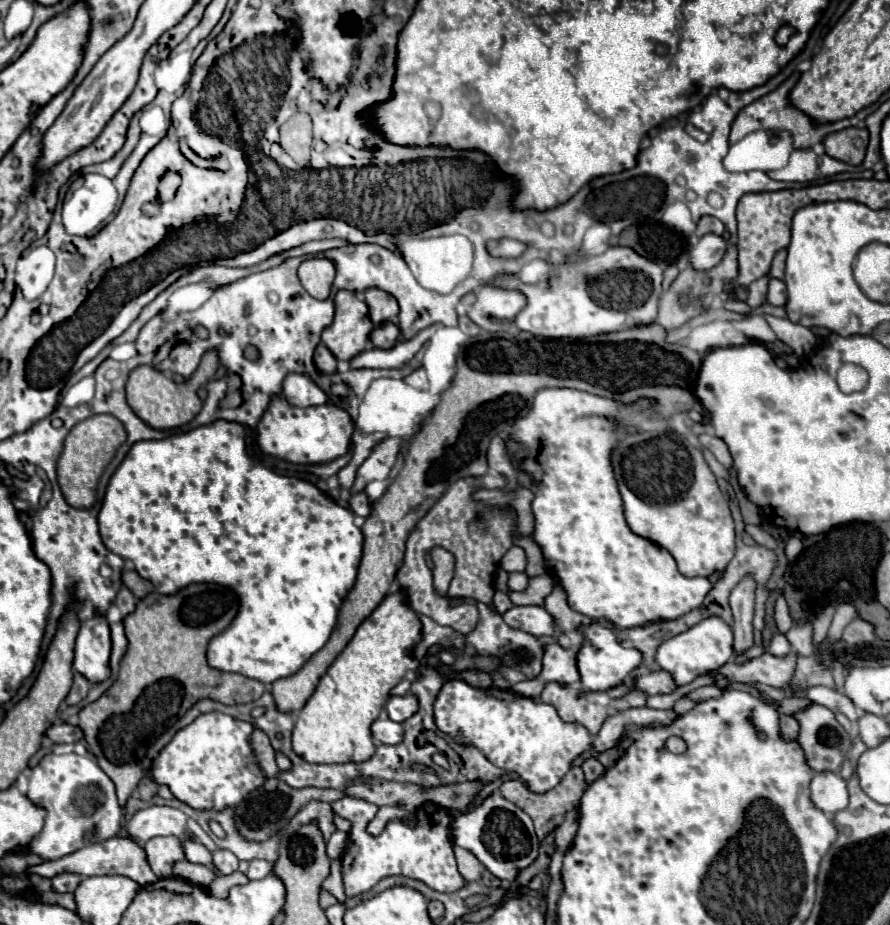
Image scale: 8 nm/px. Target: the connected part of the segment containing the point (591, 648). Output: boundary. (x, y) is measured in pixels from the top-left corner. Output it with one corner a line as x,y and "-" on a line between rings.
592,622
590,626
580,630
586,638
584,646
578,650
578,674
584,692
604,692
614,686
620,686
624,678
630,676
630,672
642,664
642,654
634,648
624,648
620,642
616,642
614,632
602,622

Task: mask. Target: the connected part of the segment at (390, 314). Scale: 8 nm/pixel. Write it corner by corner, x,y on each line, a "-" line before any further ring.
368,288
364,292
364,302
368,304
368,318
378,326
382,322
388,322
398,314
398,302
392,294
378,290
378,288

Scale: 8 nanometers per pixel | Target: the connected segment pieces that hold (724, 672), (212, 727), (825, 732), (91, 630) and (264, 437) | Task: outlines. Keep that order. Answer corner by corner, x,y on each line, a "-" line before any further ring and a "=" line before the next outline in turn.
764,652
758,658
748,660
746,664
724,664
716,670
712,670
714,686
728,688
732,682
744,682
744,684
768,684
776,688
788,688
788,682
794,674
794,660
796,656
776,658
768,652
=
206,712
200,714
194,722
190,722
188,726
184,726
182,730
178,730
174,734
174,738
158,752
158,758
152,760
152,766
148,770
148,776
156,782
156,784
166,784
170,788
170,792
174,794
174,798
178,798
180,802
188,804
194,810
224,810
228,806
238,806
246,794
254,792
256,788
260,788
266,780
250,736
254,732
254,724
252,722
244,722
244,720
236,720
228,714
222,712
=
810,704
806,710
802,712
796,712
794,718
798,720
800,724
800,732
798,732
798,744
800,748
804,750
804,758
806,758
806,764
816,770
816,772
838,772
846,754
852,750
852,742
846,734
846,730
838,724
838,720
834,718
834,712
824,708
824,706
818,706
818,704
=
96,614
92,620
86,620
80,626
72,666
88,682
96,684
110,678
108,658
110,658
110,630
104,616
=
276,394
262,414
256,432
256,442
264,454
276,456
290,464
326,464
348,452
354,424
346,410
330,402
324,406
298,408
290,406
282,394

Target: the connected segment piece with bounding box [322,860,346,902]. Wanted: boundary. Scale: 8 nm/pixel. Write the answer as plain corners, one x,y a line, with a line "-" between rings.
340,860
332,862
332,872
330,876
324,880
322,888
328,890
338,902
346,902
346,894
344,894
344,886
342,886
342,872
340,872

